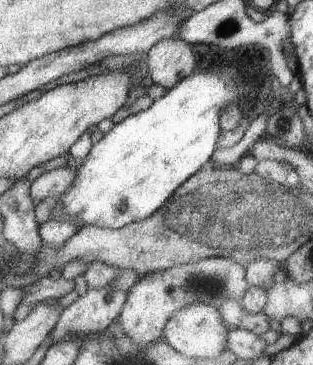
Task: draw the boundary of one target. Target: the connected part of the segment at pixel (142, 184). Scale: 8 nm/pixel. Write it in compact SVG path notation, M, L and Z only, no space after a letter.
M215 66L210 70L196 68L190 76L168 89L162 98L155 100L150 108L133 113L115 124L101 140L92 144L86 158L75 162L77 171L74 182L69 191L58 198L62 203L62 216L41 224L43 242L51 244L51 247L59 247L84 227L119 229L136 220L151 217L183 182L211 160L221 130L219 112L230 103L240 102L242 98L248 102L257 99L254 88L256 82L244 78L242 72L236 74L234 66Z

